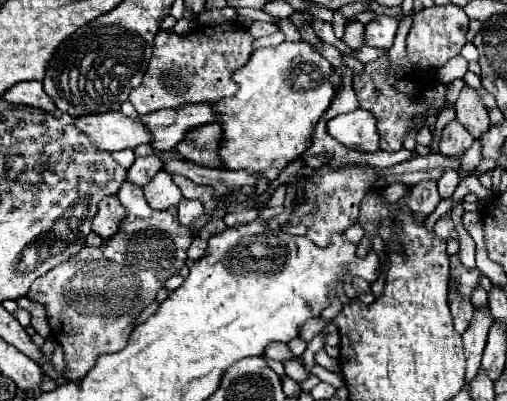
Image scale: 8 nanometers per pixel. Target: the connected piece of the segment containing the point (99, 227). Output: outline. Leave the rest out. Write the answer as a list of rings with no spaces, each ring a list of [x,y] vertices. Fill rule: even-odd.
[[[106,196],[102,200],[102,206],[98,208],[98,214],[92,220],[92,230],[106,240],[118,232],[124,216],[126,216],[126,208],[122,208],[122,204],[118,204],[118,198]]]

